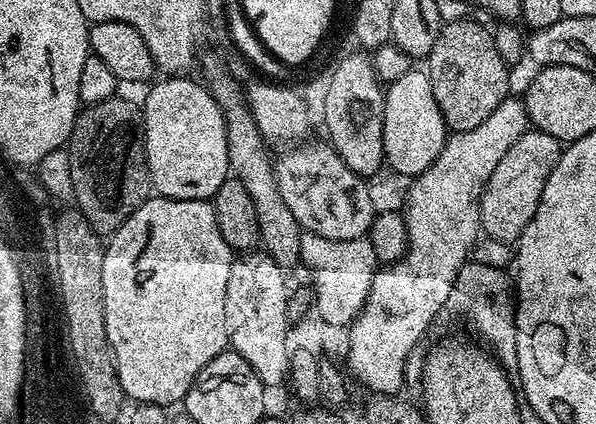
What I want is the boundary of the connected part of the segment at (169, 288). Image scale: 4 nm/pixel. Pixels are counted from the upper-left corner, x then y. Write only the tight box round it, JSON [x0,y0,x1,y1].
[101,198,233,406]

